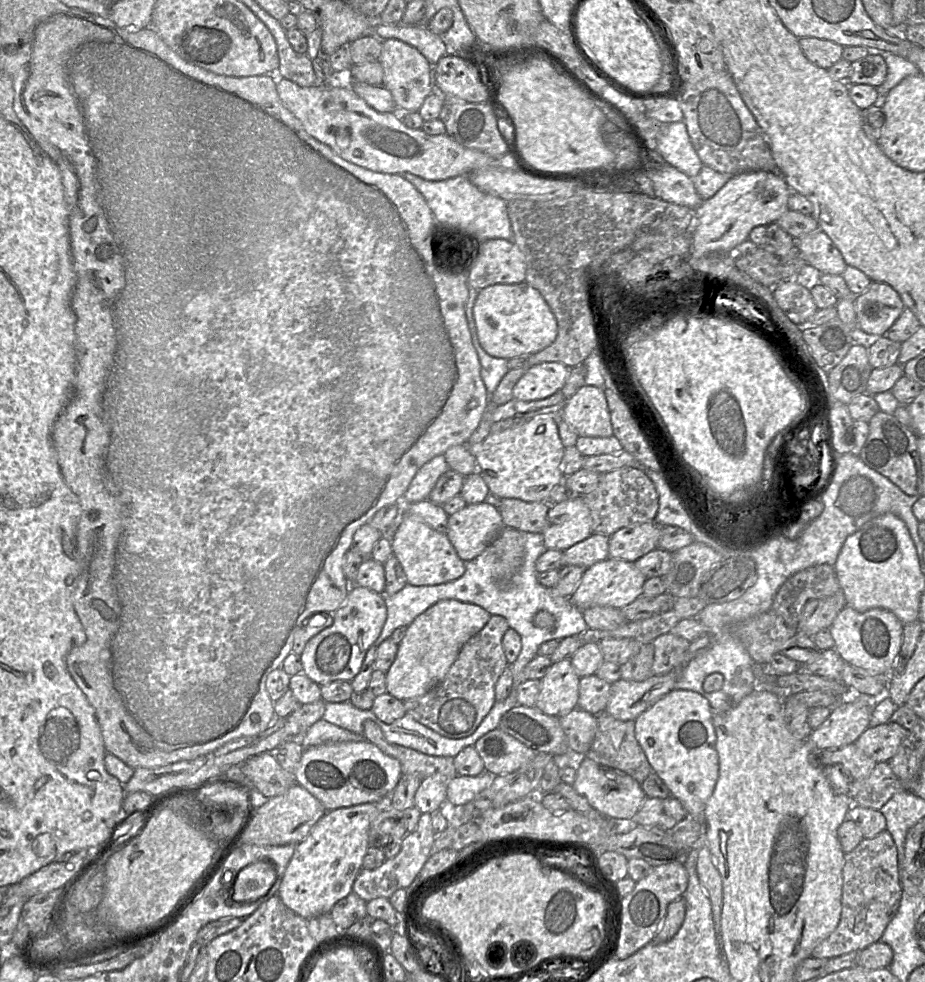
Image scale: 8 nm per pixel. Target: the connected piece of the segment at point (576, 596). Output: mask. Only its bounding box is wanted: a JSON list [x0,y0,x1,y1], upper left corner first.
[569,558,646,611]

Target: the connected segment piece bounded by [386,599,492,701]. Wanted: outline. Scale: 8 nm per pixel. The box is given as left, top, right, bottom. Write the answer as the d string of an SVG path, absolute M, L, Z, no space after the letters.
M441 600L429 607L407 627L406 635L398 646L396 658L386 672L387 693L401 701L406 701L422 696L433 689L444 679L464 644L482 630L491 616L482 607L459 600Z

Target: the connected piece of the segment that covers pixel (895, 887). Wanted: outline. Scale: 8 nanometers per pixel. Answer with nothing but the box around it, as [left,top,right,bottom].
[811,830,903,958]

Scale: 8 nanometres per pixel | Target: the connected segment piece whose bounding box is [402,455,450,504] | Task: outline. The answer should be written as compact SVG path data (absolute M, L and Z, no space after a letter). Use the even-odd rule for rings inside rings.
M444 455L435 456L425 463L411 481L402 502L412 504L428 499L438 478L449 469Z

